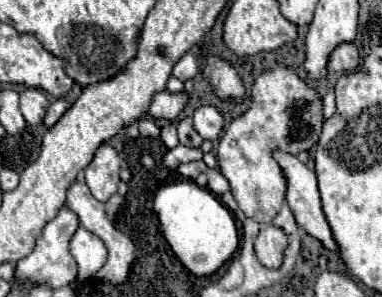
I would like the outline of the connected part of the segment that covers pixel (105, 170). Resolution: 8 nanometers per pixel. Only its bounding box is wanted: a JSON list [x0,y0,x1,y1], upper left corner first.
[86,143,122,203]

